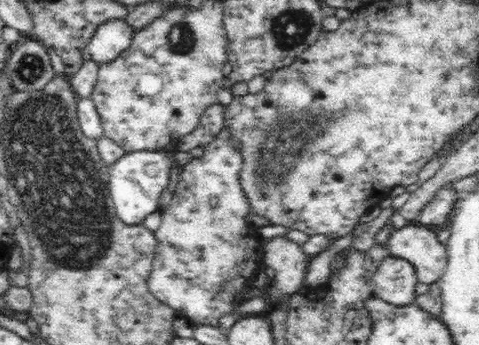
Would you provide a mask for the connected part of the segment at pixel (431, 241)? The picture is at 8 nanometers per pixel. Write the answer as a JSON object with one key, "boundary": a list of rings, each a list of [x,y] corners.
{"boundary":[[[410,222],[399,229],[392,229],[387,245],[390,248],[390,256],[400,257],[409,261],[415,267],[420,283],[433,284],[445,272],[447,266],[447,244],[440,243],[436,232],[430,230],[428,225]]]}

